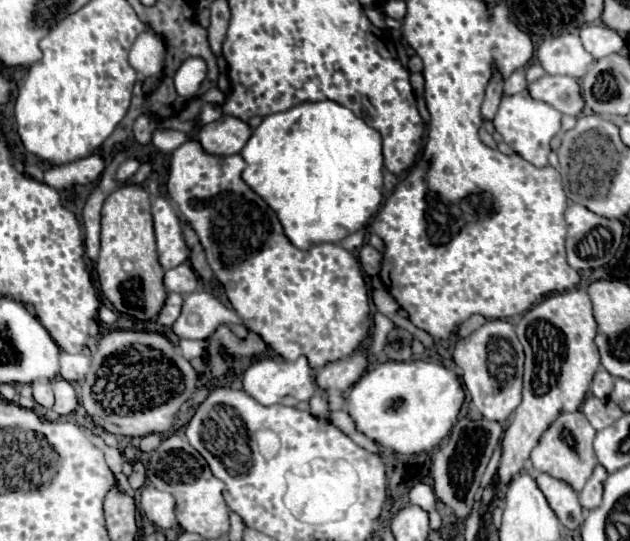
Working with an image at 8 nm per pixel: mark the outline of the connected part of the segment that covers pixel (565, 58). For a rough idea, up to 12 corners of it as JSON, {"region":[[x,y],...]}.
{"region":[[578,35],[546,37],[536,57],[548,75],[582,79],[594,57]]}

